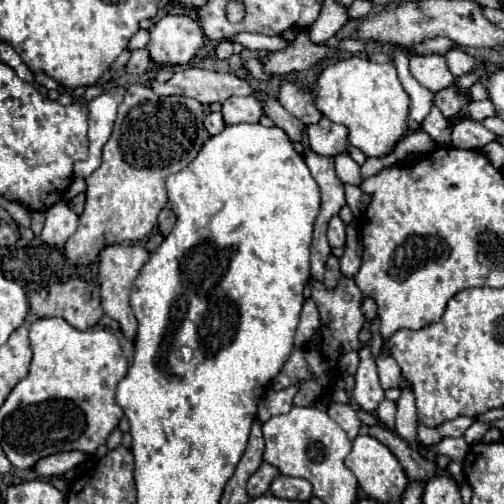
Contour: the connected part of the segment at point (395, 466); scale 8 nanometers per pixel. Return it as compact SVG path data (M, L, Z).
M358 435L352 441L352 451L348 453L348 457L346 457L344 463L356 475L362 491L370 499L376 499L376 501L392 501L392 499L398 499L404 493L406 485L408 485L406 473L402 469L402 465L398 463L398 459L390 453L390 449L384 443L380 443L378 439L370 437L370 435Z

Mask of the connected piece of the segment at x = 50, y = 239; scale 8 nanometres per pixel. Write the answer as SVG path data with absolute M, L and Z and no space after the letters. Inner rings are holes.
M56 203L46 211L46 225L40 233L40 239L48 245L62 247L66 239L76 231L78 215L68 209L66 203Z

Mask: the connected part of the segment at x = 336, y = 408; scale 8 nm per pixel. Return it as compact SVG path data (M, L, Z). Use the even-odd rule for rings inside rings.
M330 403L326 413L346 431L346 435L350 439L354 439L358 435L360 419L358 419L358 415L354 413L354 409L348 403Z

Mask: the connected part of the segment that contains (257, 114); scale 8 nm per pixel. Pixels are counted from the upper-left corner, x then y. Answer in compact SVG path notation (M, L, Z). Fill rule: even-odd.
M228 97L222 103L222 115L226 125L236 123L258 123L262 117L262 103L254 97Z

